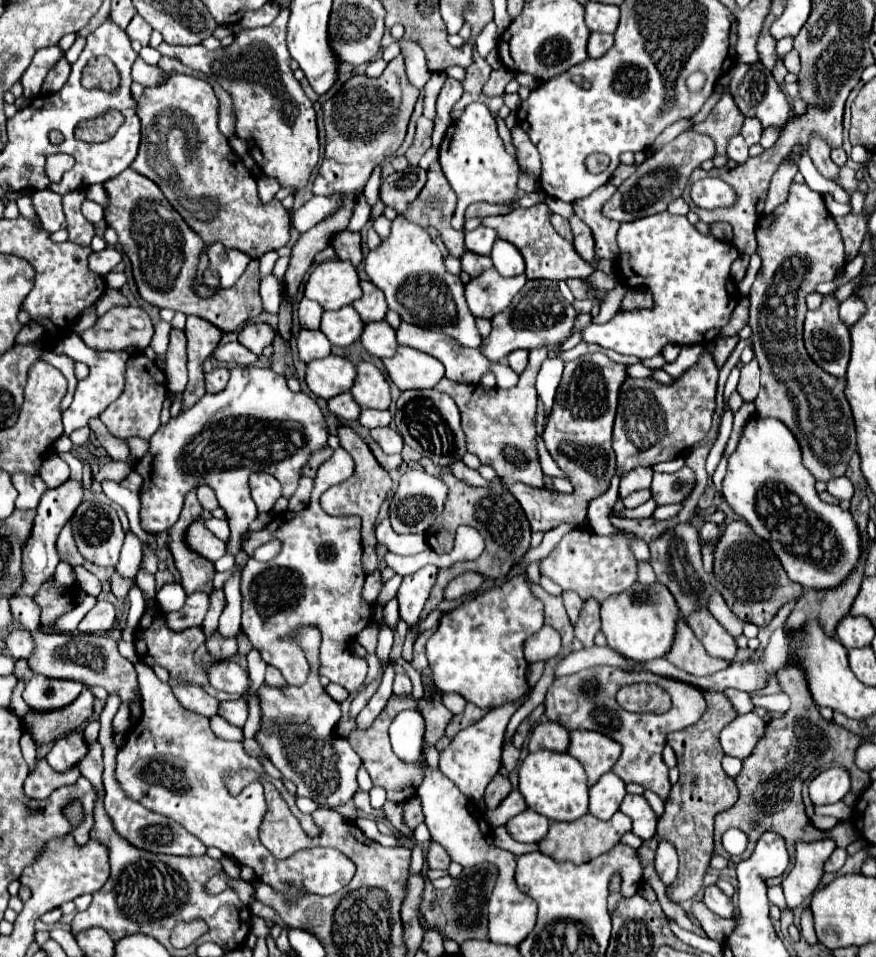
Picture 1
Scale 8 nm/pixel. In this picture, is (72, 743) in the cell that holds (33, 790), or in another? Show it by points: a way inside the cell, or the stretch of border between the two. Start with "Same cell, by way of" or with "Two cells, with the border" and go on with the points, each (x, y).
Two cells, with the border (46, 759), (49, 766), (58, 773), (78, 767)

